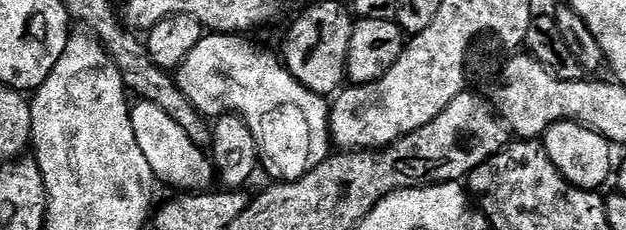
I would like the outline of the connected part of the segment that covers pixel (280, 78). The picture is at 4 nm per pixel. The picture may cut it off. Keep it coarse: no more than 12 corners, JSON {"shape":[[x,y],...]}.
{"shape":[[206,33],[177,87],[236,112],[294,182],[330,157],[330,103],[278,55]]}

